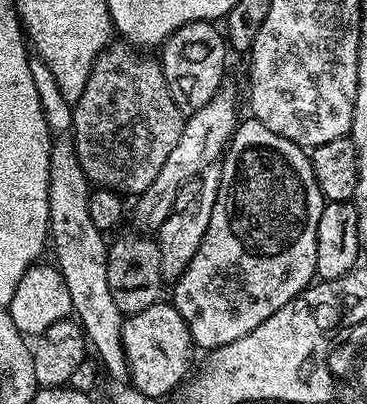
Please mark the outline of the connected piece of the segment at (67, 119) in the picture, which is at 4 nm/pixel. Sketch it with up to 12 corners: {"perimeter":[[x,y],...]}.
{"perimeter":[[30,55],[50,134],[51,248],[100,367],[130,383],[73,108]]}

